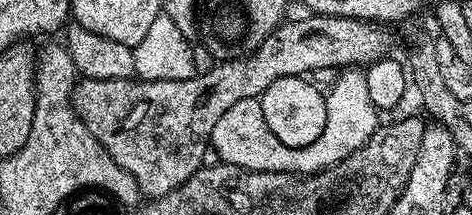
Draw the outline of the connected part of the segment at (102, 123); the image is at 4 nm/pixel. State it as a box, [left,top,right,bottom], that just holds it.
[72,16,390,198]

